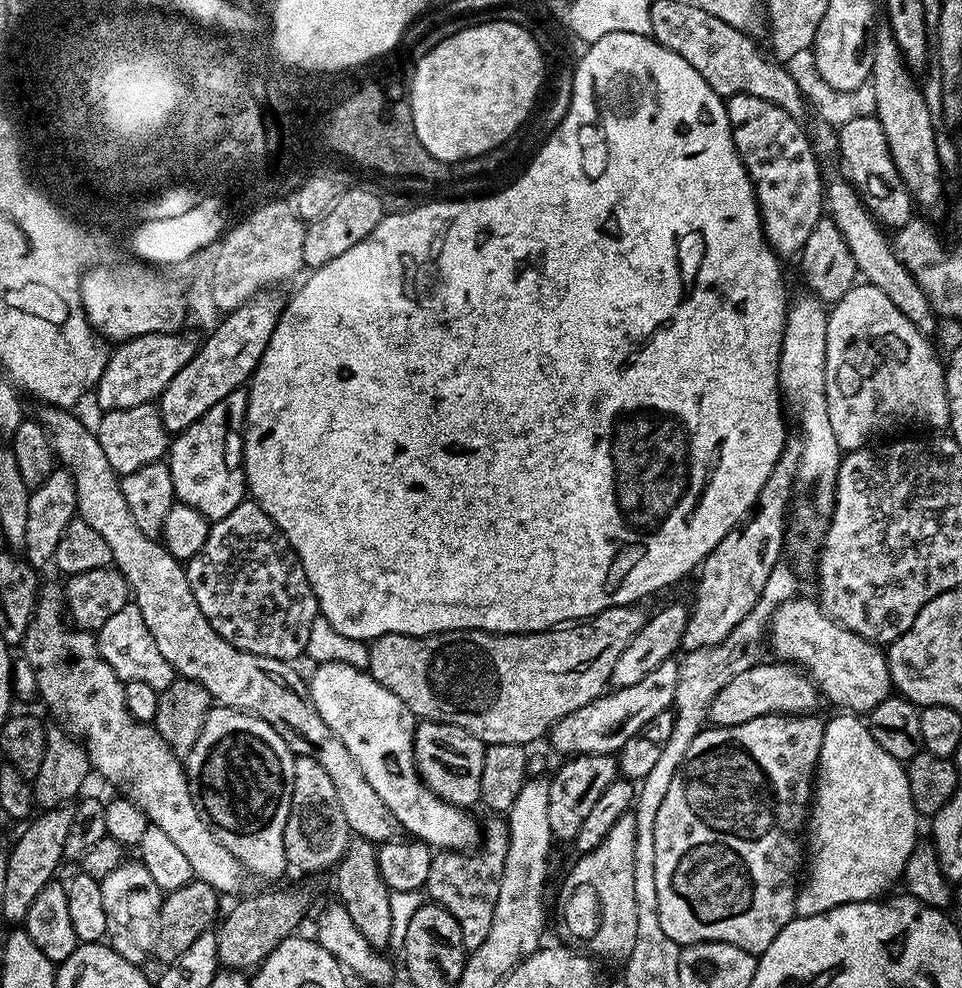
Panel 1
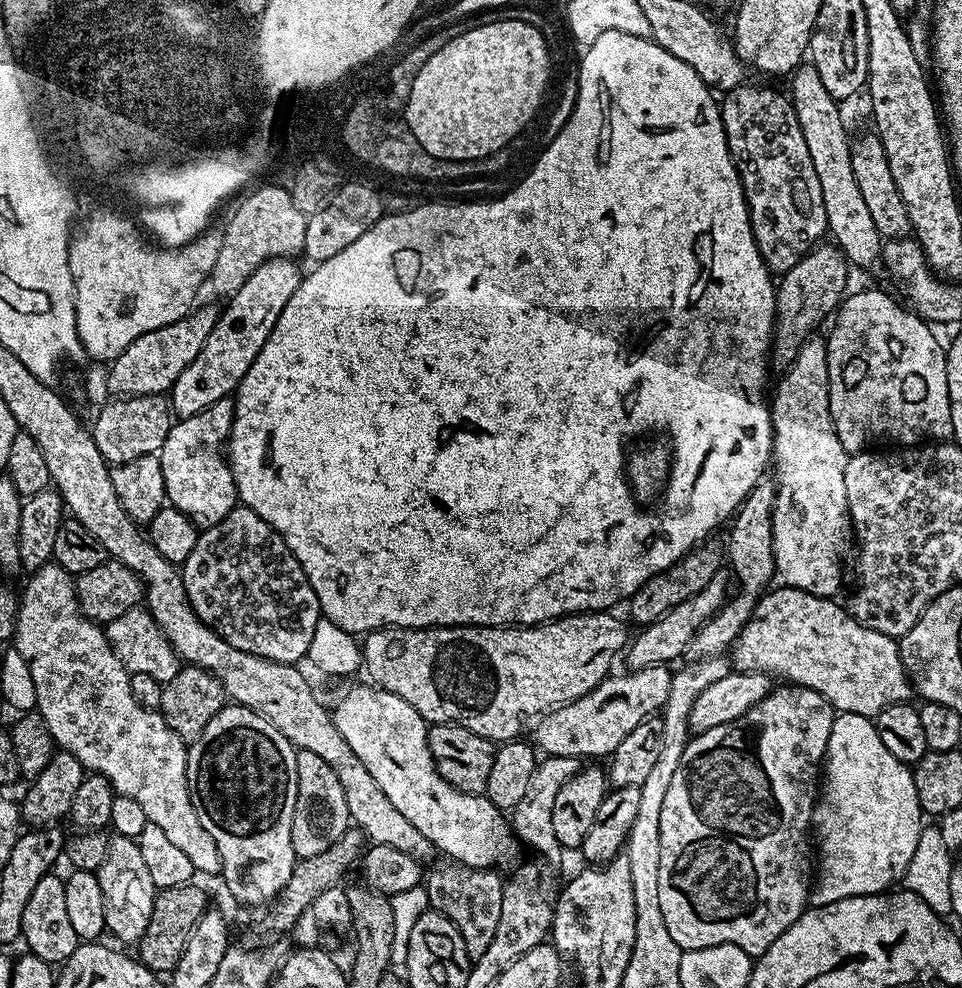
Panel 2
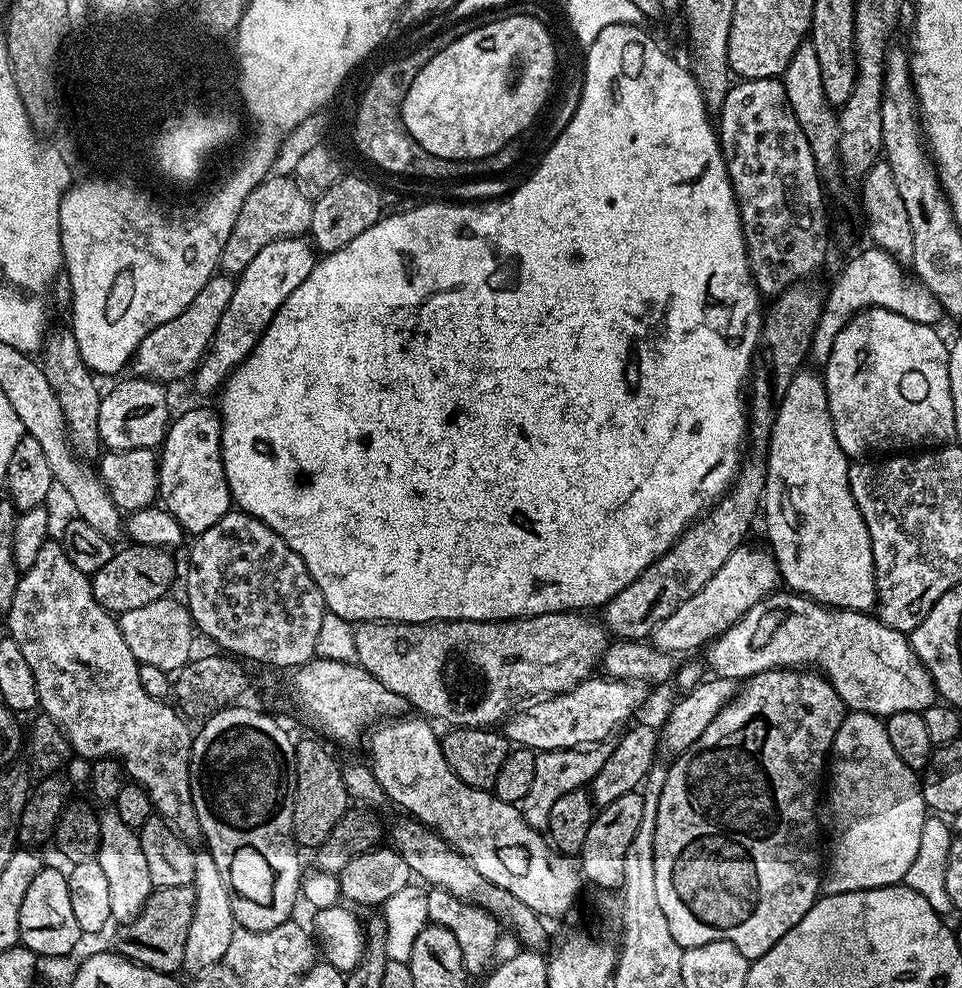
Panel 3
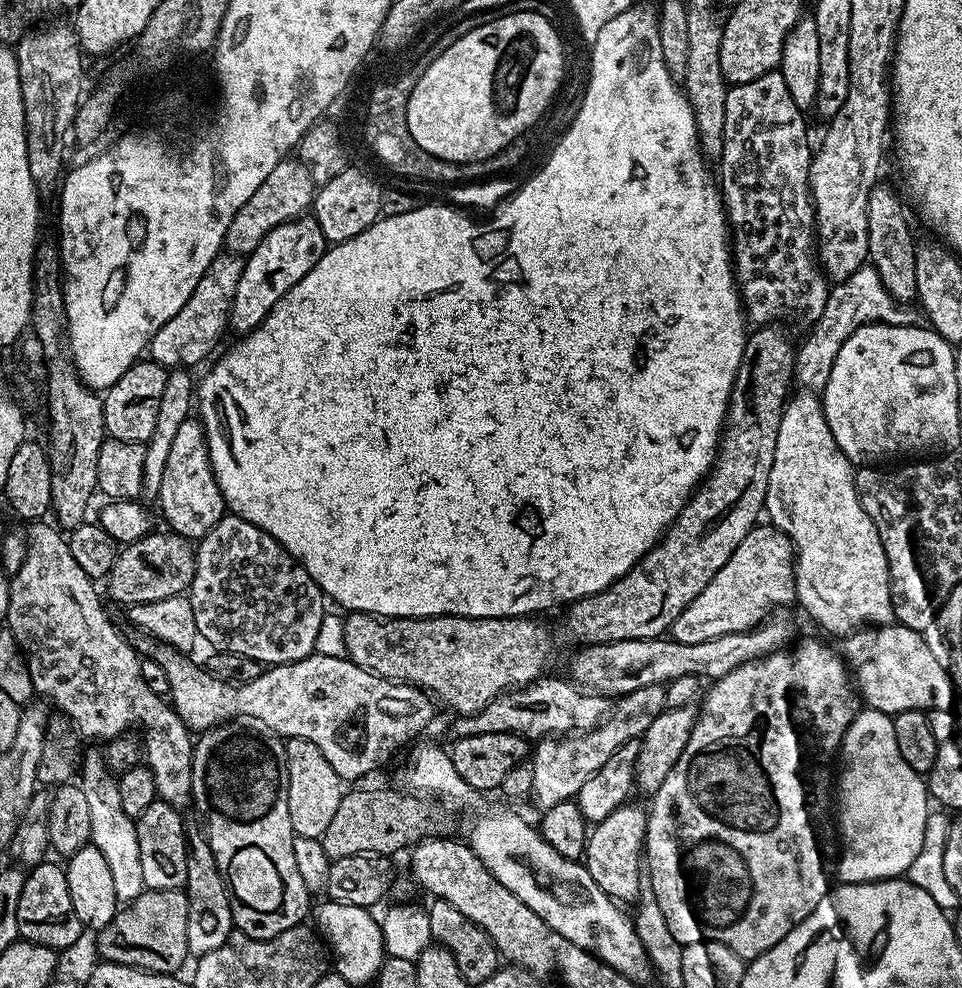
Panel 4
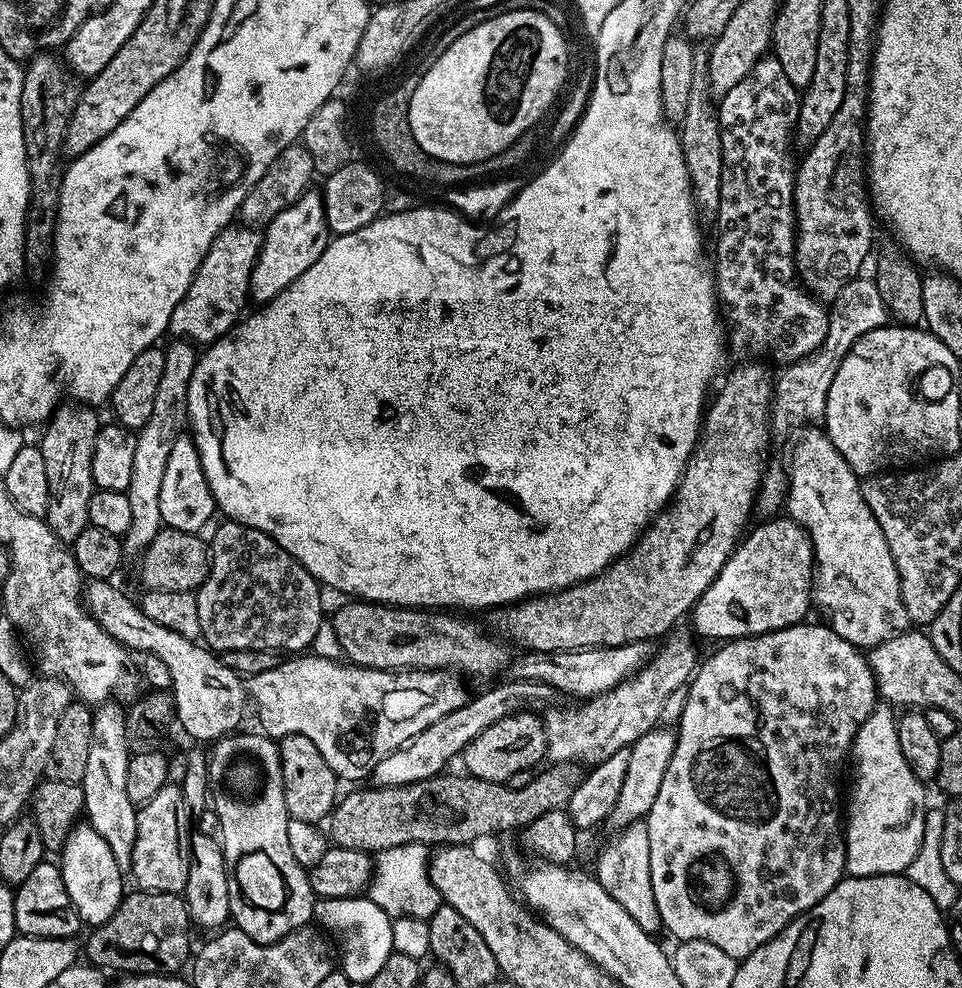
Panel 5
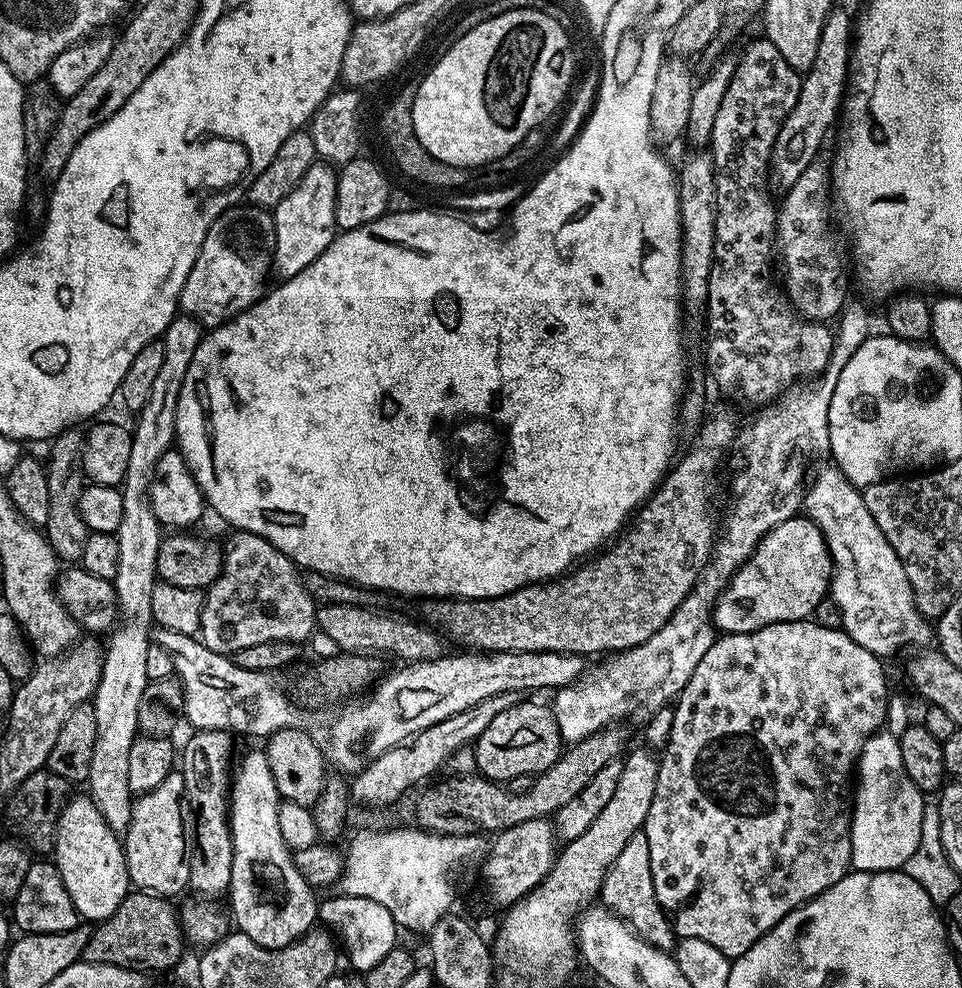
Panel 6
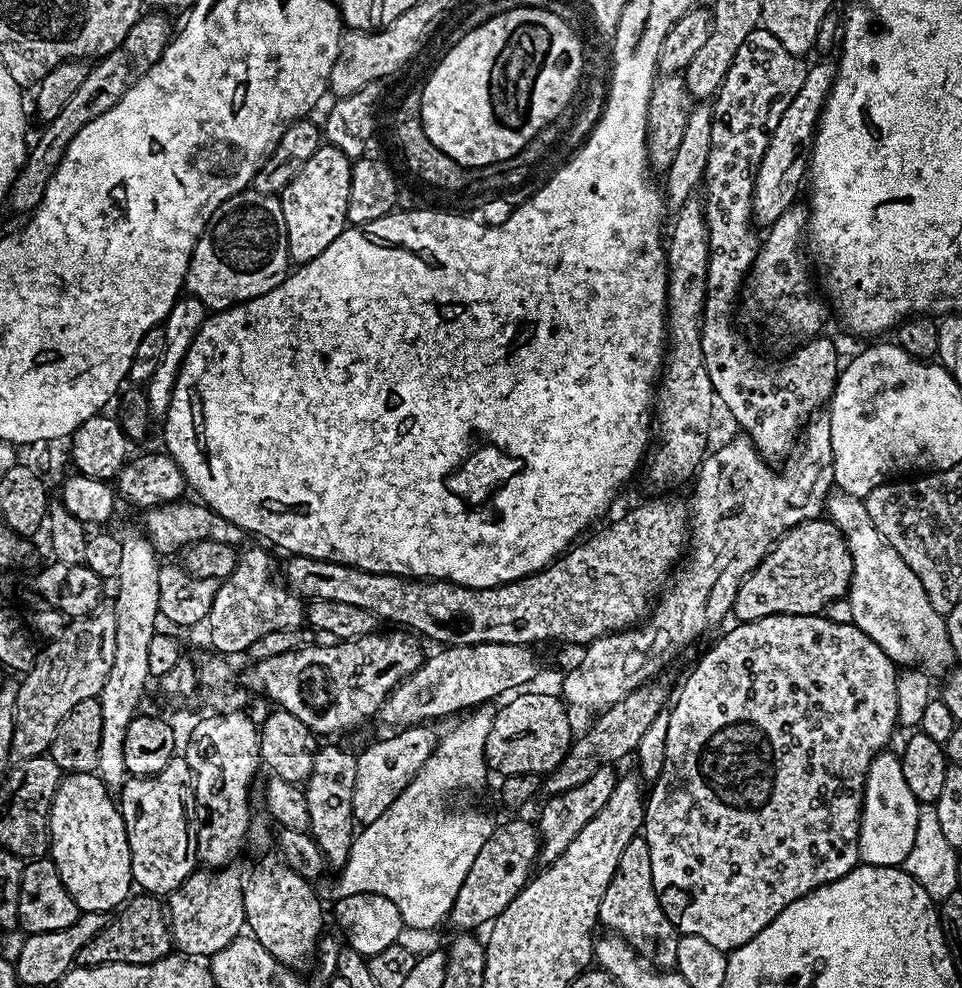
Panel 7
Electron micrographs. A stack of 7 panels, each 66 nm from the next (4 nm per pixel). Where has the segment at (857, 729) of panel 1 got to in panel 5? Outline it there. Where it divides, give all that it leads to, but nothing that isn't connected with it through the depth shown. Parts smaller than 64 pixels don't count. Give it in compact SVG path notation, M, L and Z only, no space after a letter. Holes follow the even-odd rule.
M878 706L862 722L852 738L850 764L856 767L856 777L852 780L852 797L846 800L846 823L844 829L844 871L849 876L895 876L904 874L918 854L923 842L925 785L914 778L914 770L906 766L906 758L902 758L902 746L898 746L896 733L897 717L892 716L893 709Z

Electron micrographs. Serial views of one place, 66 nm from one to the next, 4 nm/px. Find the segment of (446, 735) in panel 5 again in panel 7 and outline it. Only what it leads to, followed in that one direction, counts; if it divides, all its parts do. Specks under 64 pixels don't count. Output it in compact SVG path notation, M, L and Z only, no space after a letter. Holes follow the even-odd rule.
M404 726L393 732L396 732L393 736L374 741L356 756L352 818L357 825L378 822L378 818L382 818L382 814L390 810L394 798L398 798L398 794L402 794L402 790L410 786L438 743L438 732L432 726Z

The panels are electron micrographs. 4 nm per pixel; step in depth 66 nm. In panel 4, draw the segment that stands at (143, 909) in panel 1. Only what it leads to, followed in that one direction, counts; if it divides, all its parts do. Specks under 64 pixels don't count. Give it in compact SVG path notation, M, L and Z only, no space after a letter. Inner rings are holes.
M92 750L85 751L82 761L82 787L86 802L90 802L91 847L102 850L102 858L110 866L114 878L114 894L117 901L127 902L138 898L145 890L142 878L142 854L138 850L136 820L122 808L122 797L118 790L118 779L111 767L106 766L103 755Z

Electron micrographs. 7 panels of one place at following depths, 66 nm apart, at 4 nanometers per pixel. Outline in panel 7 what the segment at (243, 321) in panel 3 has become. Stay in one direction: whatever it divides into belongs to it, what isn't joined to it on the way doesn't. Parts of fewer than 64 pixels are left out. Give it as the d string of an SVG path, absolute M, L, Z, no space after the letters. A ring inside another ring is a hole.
M325 143L294 174L294 178L279 192L282 218L286 218L286 242L288 243L288 259L299 266L318 258L338 234L349 227L348 198L350 192L350 174L352 160L342 150L330 143Z

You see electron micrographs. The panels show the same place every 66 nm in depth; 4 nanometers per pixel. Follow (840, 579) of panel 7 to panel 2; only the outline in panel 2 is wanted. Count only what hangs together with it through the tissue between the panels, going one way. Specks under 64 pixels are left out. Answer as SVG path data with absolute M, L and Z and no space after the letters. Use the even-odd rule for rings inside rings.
M718 574L706 587L698 590L694 598L686 598L686 602L678 602L674 610L670 610L660 620L653 624L645 624L639 629L640 633L631 637L626 648L628 656L628 668L634 672L641 672L643 668L658 666L659 664L671 665L688 648L688 643L696 640L696 632L717 611L725 605L726 597L729 595L728 584L723 580L723 575Z

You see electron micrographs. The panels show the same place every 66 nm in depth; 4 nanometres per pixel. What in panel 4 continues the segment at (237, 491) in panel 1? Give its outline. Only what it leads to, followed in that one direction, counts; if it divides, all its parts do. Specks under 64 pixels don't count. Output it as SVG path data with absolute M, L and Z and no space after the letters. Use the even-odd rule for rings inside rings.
M189 418L182 422L182 427L178 429L178 438L174 438L174 446L170 446L170 458L166 458L166 474L164 475L164 487L158 504L164 507L164 520L171 531L184 536L190 541L198 542L226 514L226 505L222 498L222 490L216 481L216 475L212 469L210 450L208 449L208 439L204 433L204 425L199 419Z

